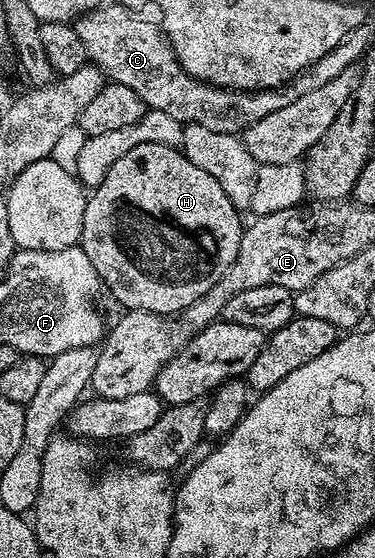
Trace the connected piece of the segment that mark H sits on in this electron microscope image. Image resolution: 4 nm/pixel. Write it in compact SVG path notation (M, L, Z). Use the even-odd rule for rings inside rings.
M145 143L136 145L136 149L128 149L128 153L124 153L124 157L120 157L120 161L116 161L116 165L112 165L112 169L108 169L108 177L104 177L104 181L100 181L100 185L89 192L84 209L80 246L82 252L88 257L88 261L92 261L92 269L96 269L101 286L105 290L106 287L110 290L111 297L122 306L122 309L151 311L163 317L174 317L188 305L192 305L192 301L196 301L196 297L204 297L204 293L208 293L208 289L212 289L212 285L216 285L216 281L220 281L224 269L228 269L228 265L232 265L232 261L236 261L236 253L240 249L244 230L242 218L240 212L232 205L232 201L228 201L228 193L224 193L224 189L220 189L216 177L204 173L204 169L200 169L200 165L192 165L192 161L188 161L188 157L183 155L179 148Z

